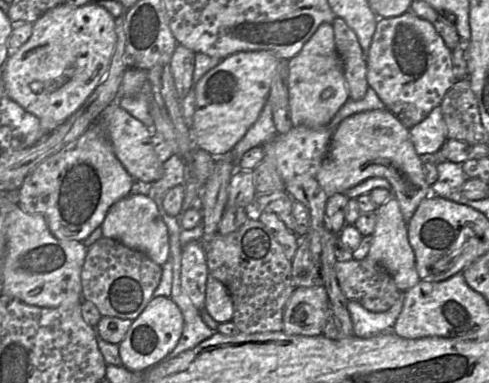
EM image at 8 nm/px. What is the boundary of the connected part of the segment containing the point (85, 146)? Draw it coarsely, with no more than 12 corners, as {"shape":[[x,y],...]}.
{"shape":[[93,125],[25,178],[17,204],[83,242],[134,180]]}

